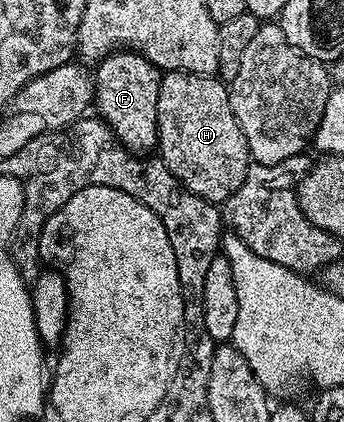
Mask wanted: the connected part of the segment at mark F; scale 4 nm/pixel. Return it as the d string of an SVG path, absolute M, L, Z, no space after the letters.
M116 49L100 59L93 71L95 98L93 107L98 118L108 123L111 132L118 137L132 153L143 157L156 150L157 133L157 93L161 89L163 75L158 67L140 52L130 49Z

